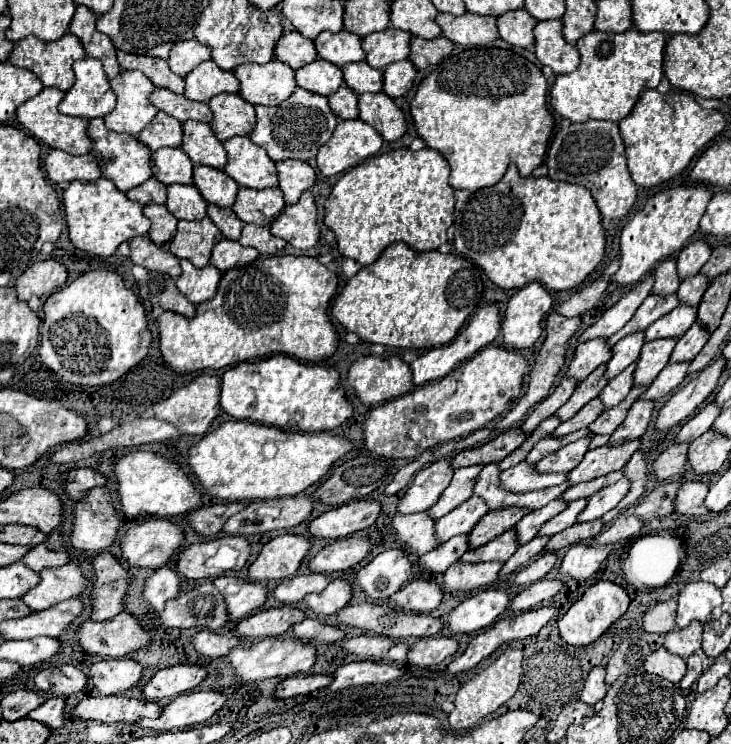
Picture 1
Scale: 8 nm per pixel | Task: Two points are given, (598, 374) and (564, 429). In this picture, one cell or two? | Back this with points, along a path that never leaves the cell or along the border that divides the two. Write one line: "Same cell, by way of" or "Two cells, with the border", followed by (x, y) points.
Two cells, with the border (561, 422), (567, 421), (570, 417), (576, 415), (592, 399), (598, 398)

